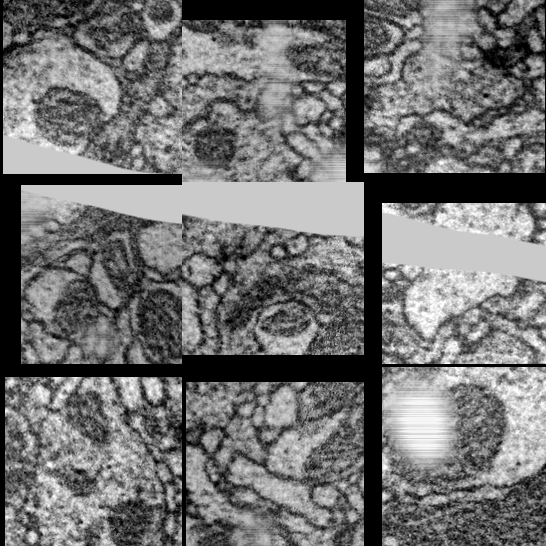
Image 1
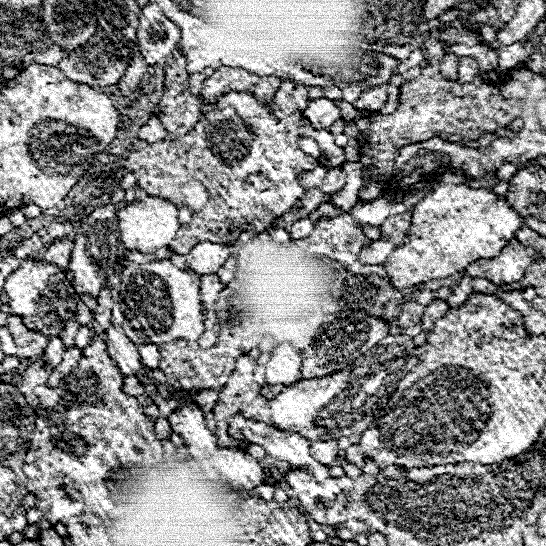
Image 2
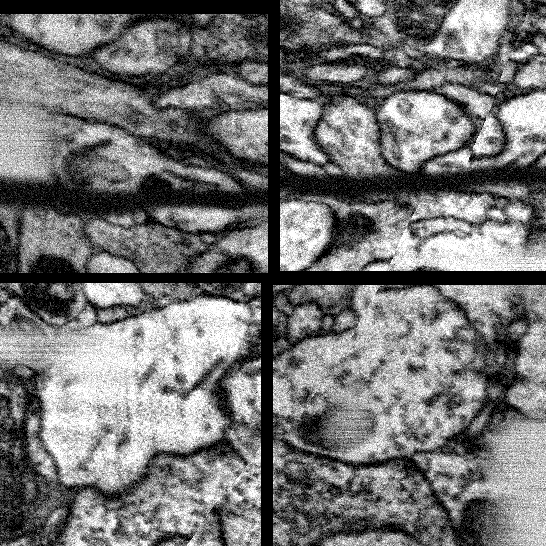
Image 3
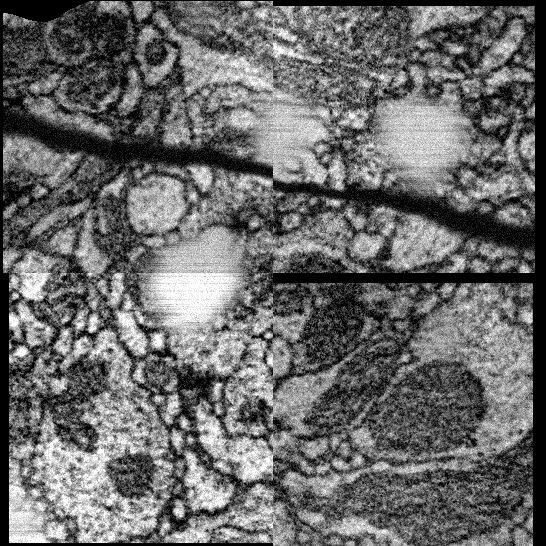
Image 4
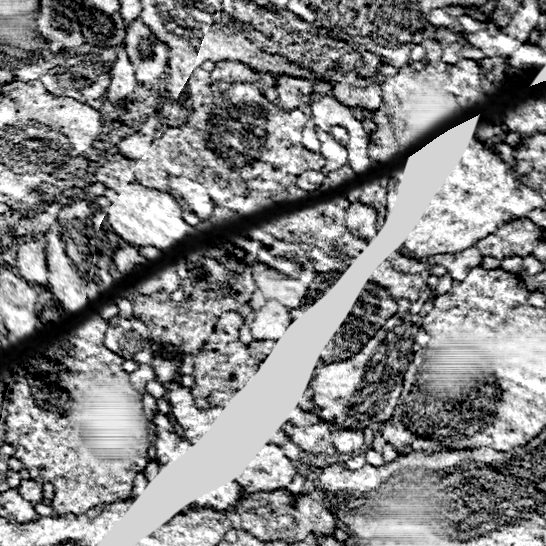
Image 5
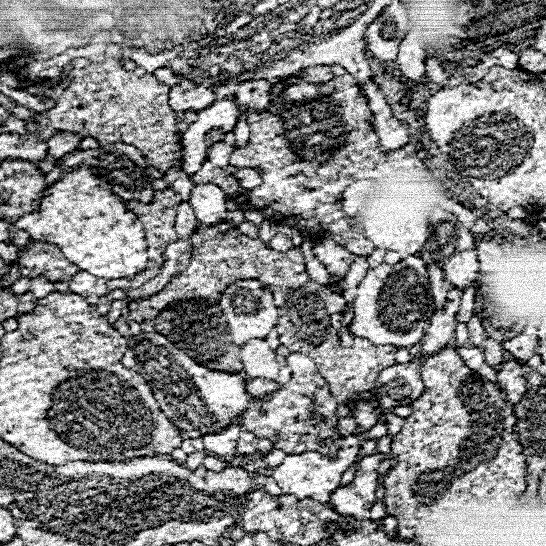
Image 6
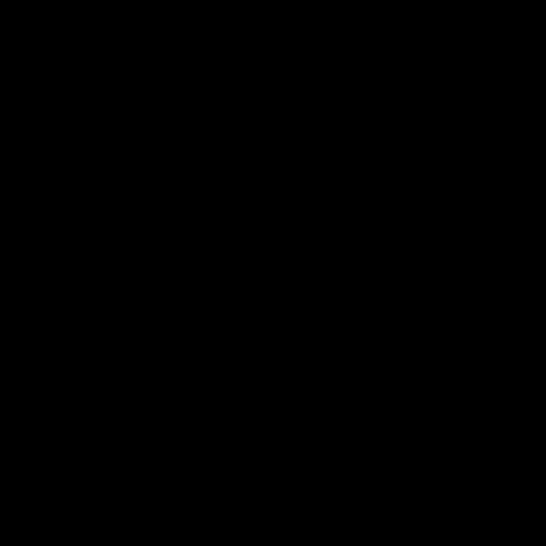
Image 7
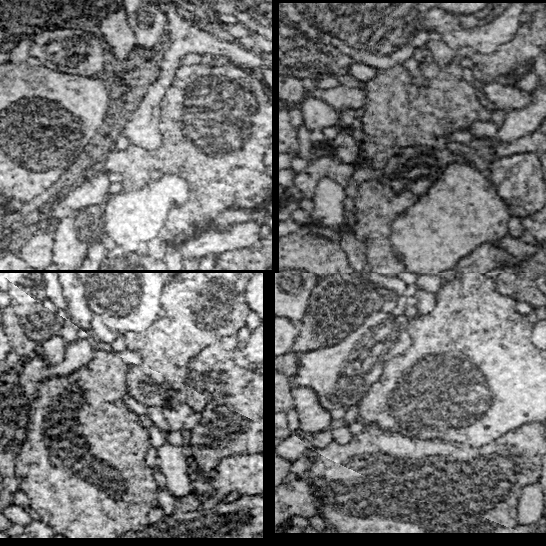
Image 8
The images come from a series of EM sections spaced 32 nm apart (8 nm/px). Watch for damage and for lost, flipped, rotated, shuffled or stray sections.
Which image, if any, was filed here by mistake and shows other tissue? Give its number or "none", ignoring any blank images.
3

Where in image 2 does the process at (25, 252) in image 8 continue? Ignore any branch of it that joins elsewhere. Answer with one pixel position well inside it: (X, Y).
(59, 254)

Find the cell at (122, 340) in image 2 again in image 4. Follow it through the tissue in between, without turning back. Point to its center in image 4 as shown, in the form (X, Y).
(137, 340)

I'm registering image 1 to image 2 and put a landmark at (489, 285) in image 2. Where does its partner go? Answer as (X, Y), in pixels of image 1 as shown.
(504, 322)

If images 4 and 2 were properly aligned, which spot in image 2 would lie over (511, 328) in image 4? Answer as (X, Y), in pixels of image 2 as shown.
(520, 335)

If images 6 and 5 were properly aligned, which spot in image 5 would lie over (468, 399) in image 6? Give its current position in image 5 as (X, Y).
(61, 351)

